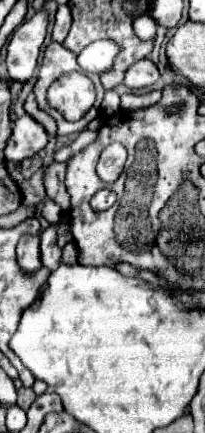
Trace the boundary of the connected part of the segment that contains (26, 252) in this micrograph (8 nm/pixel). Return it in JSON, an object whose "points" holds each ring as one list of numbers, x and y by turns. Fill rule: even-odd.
{"points":[[24,234,18,242,18,264,24,270,38,270,40,264,40,238]]}

